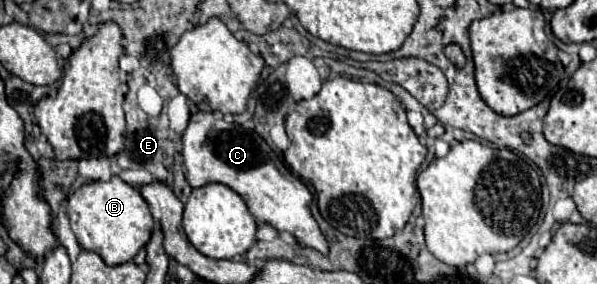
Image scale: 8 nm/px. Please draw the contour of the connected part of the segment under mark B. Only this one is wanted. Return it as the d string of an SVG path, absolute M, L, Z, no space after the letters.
M120 177L110 181L88 181L68 197L70 227L78 243L92 253L98 253L108 265L122 265L150 241L154 217L138 189L124 183Z

